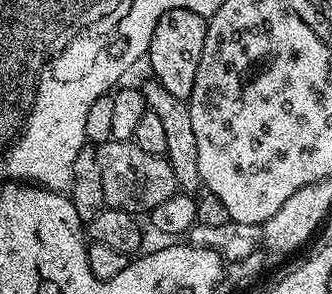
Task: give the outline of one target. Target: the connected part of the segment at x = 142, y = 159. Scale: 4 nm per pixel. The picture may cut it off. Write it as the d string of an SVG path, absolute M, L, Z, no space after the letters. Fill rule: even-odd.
M107 140L96 147L98 165L101 166L104 202L108 208L120 208L131 212L131 200L151 200L158 202L168 200L176 195L177 185L173 166L167 161L166 155L158 156L141 150L131 140Z

